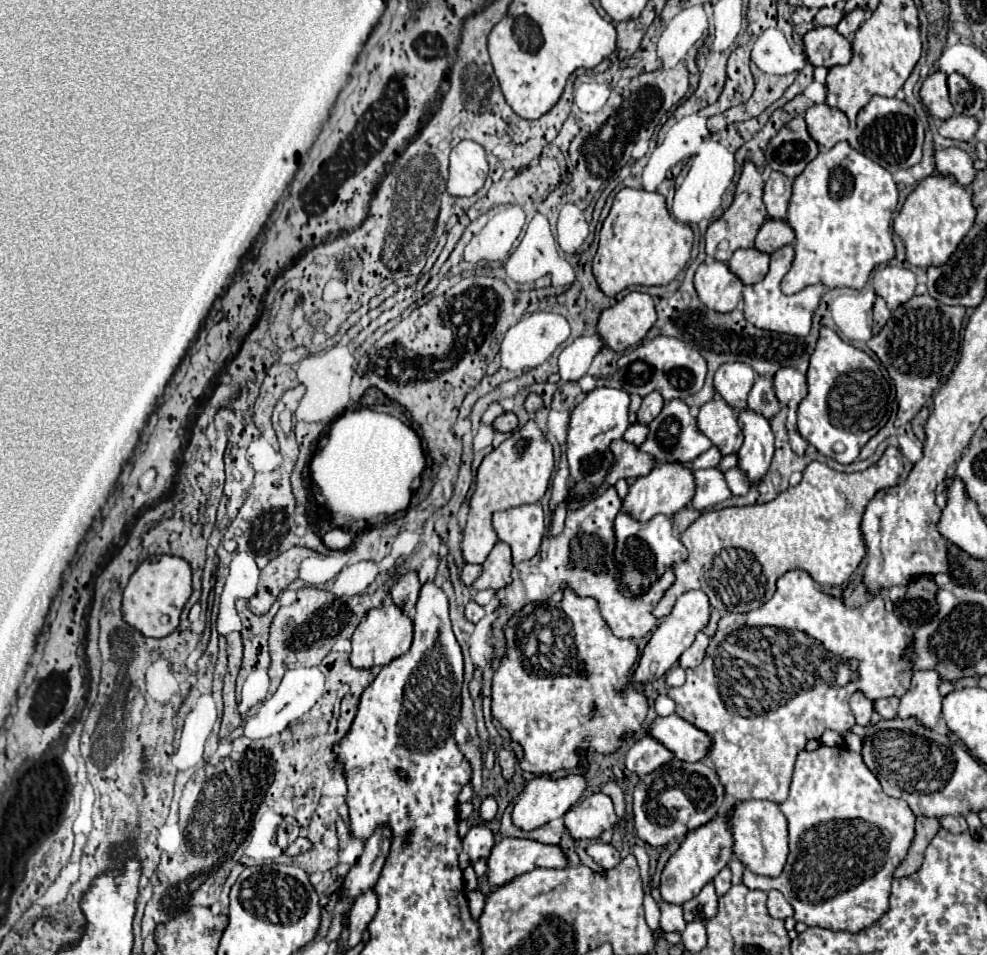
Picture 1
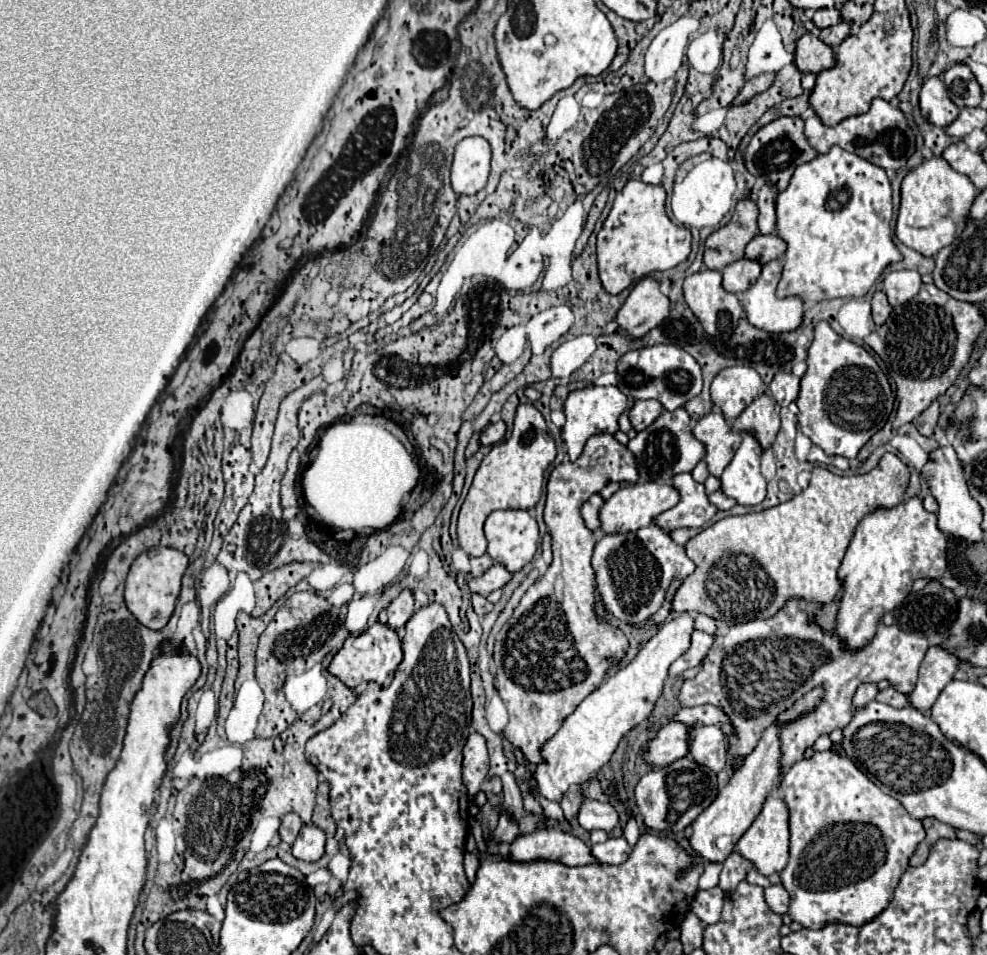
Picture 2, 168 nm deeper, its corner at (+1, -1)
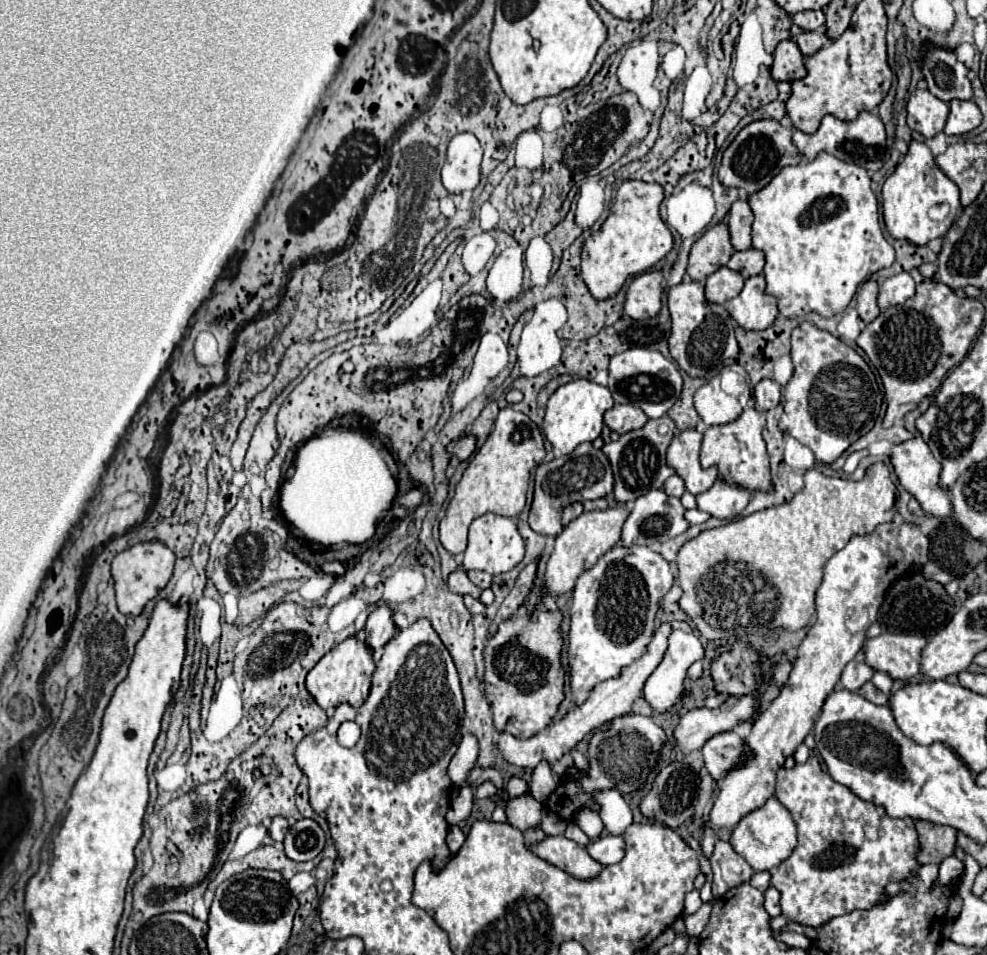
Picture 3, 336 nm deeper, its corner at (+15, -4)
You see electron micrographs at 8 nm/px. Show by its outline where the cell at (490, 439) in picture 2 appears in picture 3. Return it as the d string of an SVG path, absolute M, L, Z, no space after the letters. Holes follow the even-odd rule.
M461 436L457 442L453 440L449 446L447 446L447 450L449 450L449 454L451 456L455 456L457 460L467 460L471 454L473 454L473 450L475 450L475 436Z

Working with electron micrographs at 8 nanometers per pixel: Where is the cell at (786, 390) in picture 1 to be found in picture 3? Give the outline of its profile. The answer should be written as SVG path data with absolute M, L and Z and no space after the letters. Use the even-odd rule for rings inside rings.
M761 380L755 388L753 388L753 398L757 402L759 408L763 410L771 410L779 404L779 398L781 398L781 386L775 382L775 380Z

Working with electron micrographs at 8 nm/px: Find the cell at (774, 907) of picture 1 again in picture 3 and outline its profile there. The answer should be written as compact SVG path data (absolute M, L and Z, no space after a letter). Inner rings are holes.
M769 886L765 892L765 910L769 912L771 918L781 916L781 906L779 906L779 890Z

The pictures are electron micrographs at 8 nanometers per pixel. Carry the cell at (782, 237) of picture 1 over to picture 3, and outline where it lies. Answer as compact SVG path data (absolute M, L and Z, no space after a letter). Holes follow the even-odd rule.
M749 248L743 252L735 252L727 266L739 274L745 274L743 278L751 278L751 276L761 274L761 270L765 266L765 256L763 256L763 252Z

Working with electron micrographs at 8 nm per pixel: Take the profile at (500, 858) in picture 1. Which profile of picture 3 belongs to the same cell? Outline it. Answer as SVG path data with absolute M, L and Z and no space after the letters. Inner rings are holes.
M549 836L547 840L533 846L531 850L539 858L565 870L567 874L571 874L577 880L595 878L603 870L603 864L593 860L585 848L581 848L577 842L573 842L565 836Z

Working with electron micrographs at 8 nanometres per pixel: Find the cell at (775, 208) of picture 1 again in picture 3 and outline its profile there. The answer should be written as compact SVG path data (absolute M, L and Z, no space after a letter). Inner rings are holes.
M737 200L729 210L729 240L733 250L749 250L751 248L751 224L753 214L749 210L749 204L745 200Z

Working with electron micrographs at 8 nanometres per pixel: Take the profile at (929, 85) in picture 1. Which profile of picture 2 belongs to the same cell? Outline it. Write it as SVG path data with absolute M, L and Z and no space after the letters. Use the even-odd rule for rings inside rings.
M931 77L923 83L919 93L921 115L937 127L947 127L959 115L957 105L949 99L947 89L939 77Z

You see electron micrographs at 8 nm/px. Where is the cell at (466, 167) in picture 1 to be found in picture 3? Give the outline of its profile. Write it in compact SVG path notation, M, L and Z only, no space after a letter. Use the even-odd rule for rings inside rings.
M463 132L453 136L447 148L445 166L441 170L443 186L451 194L471 192L479 184L481 158L483 158L483 150L473 134Z

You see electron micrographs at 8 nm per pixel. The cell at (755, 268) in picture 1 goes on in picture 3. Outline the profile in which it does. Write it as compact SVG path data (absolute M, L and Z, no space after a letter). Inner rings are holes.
M723 266L705 280L705 298L715 304L725 304L743 290L743 276Z

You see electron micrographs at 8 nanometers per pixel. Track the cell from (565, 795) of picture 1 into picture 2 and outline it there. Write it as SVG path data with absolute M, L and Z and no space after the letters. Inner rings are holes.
M689 613L663 623L657 635L647 641L647 645L625 669L619 669L597 691L593 691L579 703L579 707L555 733L555 737L551 737L541 749L543 763L535 767L539 795L551 801L561 801L571 787L589 781L611 759L619 739L651 713L657 697L661 695L671 663L681 657L691 645L693 625L695 619Z

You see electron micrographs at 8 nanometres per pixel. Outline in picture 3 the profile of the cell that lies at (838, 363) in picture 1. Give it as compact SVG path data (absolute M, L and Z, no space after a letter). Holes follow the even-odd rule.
M811 322L799 324L791 334L791 358L793 358L793 378L785 386L785 412L779 420L779 430L783 434L793 436L801 444L809 446L817 458L817 462L831 464L835 462L857 438L867 434L881 408L881 392L877 380L869 368L869 364L845 342L835 338L833 334L817 328Z

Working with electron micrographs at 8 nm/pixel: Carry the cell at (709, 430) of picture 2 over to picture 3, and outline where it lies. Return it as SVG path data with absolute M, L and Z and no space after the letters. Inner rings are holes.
M683 430L673 438L667 450L667 462L673 466L675 474L683 478L685 490L693 496L709 490L717 480L717 470L703 470L699 464L699 448L703 436L697 430Z

